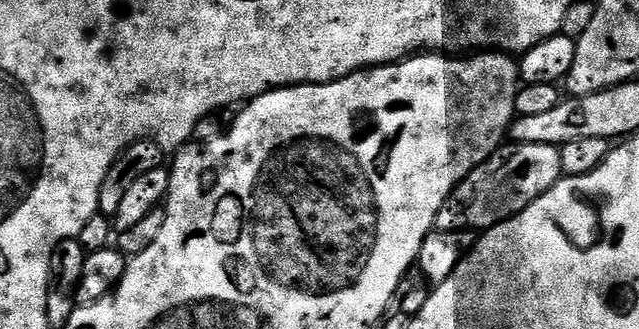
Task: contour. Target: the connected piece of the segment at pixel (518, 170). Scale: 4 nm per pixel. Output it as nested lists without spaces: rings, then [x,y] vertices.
[[[546,143],[501,144],[449,195],[436,216],[437,229],[487,231],[518,215],[562,176],[562,159],[557,146]]]

